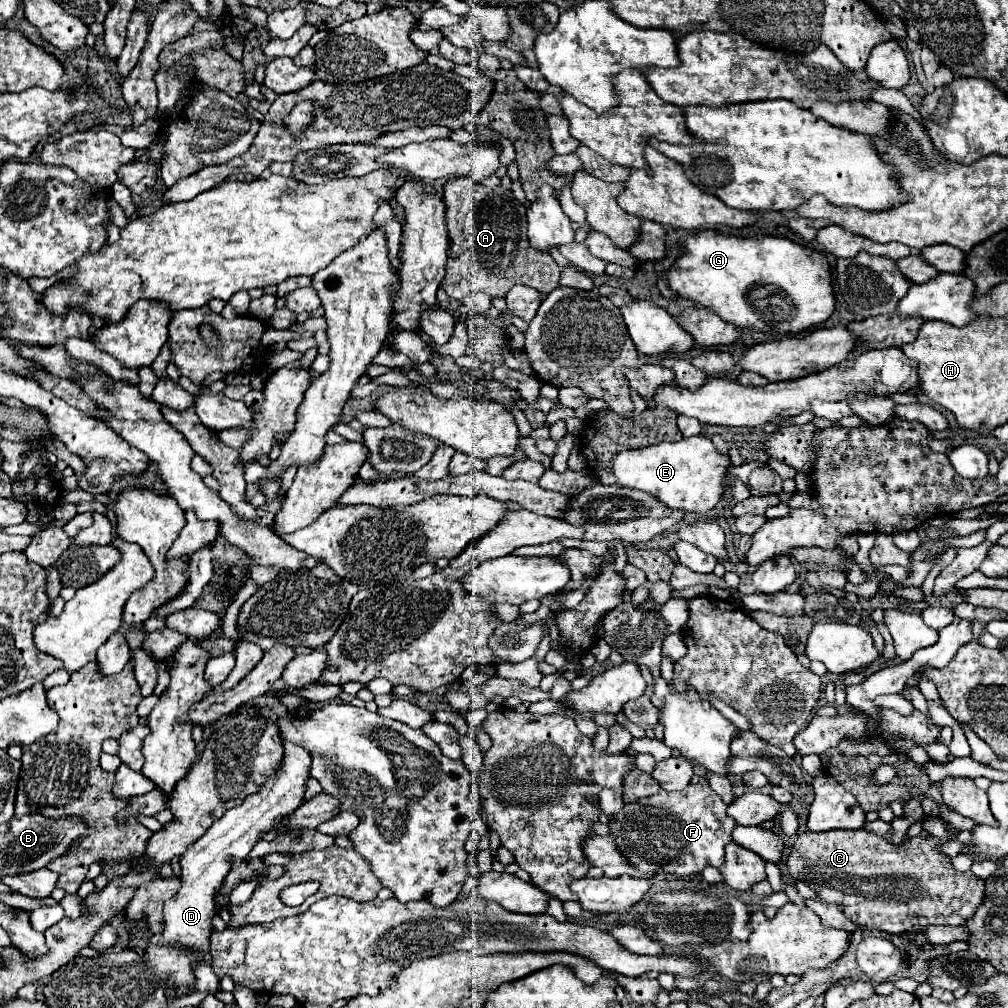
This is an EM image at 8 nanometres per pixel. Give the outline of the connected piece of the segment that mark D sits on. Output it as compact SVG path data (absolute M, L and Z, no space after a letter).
M284 742L284 752L286 760L282 762L282 772L266 784L260 792L254 796L248 796L238 808L230 808L218 822L214 822L206 834L196 840L180 858L180 880L182 888L174 900L166 902L164 908L164 932L160 944L174 944L174 946L186 946L186 948L198 948L204 954L204 960L194 964L194 974L196 974L196 984L192 990L204 990L216 994L220 990L220 978L212 972L210 968L210 954L208 954L208 936L212 932L212 916L214 916L214 896L216 890L222 886L222 880L230 872L230 856L246 858L254 844L260 840L262 832L268 832L278 824L278 820L294 808L298 808L304 800L304 790L306 790L306 780L310 776L310 754L304 748L298 748L294 744Z

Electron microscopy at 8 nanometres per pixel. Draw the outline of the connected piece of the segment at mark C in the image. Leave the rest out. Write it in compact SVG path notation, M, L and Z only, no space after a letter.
M830 830L830 832L822 832L822 834L812 834L812 832L804 832L804 834L798 834L796 838L798 842L792 846L790 850L790 878L792 882L806 882L814 892L816 892L816 898L824 904L838 904L842 908L842 912L846 912L846 916L856 924L856 926L862 926L862 928L876 928L880 932L886 932L886 934L904 934L908 932L910 928L918 928L922 930L924 926L928 924L948 924L948 926L962 926L970 916L974 916L976 912L976 906L982 902L982 888L984 888L984 880L980 880L978 876L974 876L972 872L956 872L950 864L950 858L946 854L940 854L936 852L936 844L942 842L938 838L910 838L908 842L902 842L902 844L890 844L886 842L882 836L878 834L872 834L872 832L866 832L866 830Z

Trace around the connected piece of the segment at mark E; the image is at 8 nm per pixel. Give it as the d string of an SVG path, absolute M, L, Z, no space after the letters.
M706 436L682 438L680 442L660 442L656 446L618 452L610 462L610 472L618 486L644 490L658 498L672 510L706 514L722 498L722 486L726 468L730 466L728 456L720 456Z

